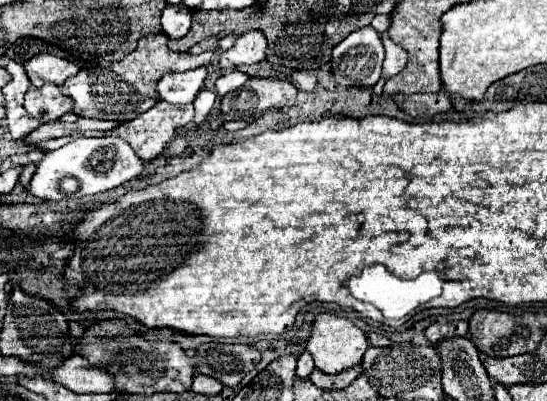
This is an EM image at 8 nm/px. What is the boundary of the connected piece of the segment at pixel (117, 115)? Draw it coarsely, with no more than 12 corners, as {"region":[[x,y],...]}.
{"region":[[144,36],[108,68],[62,84],[80,118],[126,122],[158,102],[164,74],[208,66],[214,52],[172,52]]}

